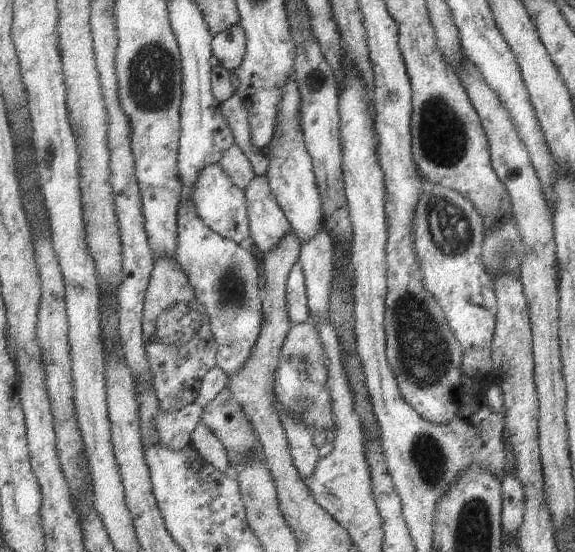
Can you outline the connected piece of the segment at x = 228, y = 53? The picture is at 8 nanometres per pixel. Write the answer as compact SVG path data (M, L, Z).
M241 25L228 28L213 36L212 50L220 65L235 71L242 66L247 55L247 33Z

